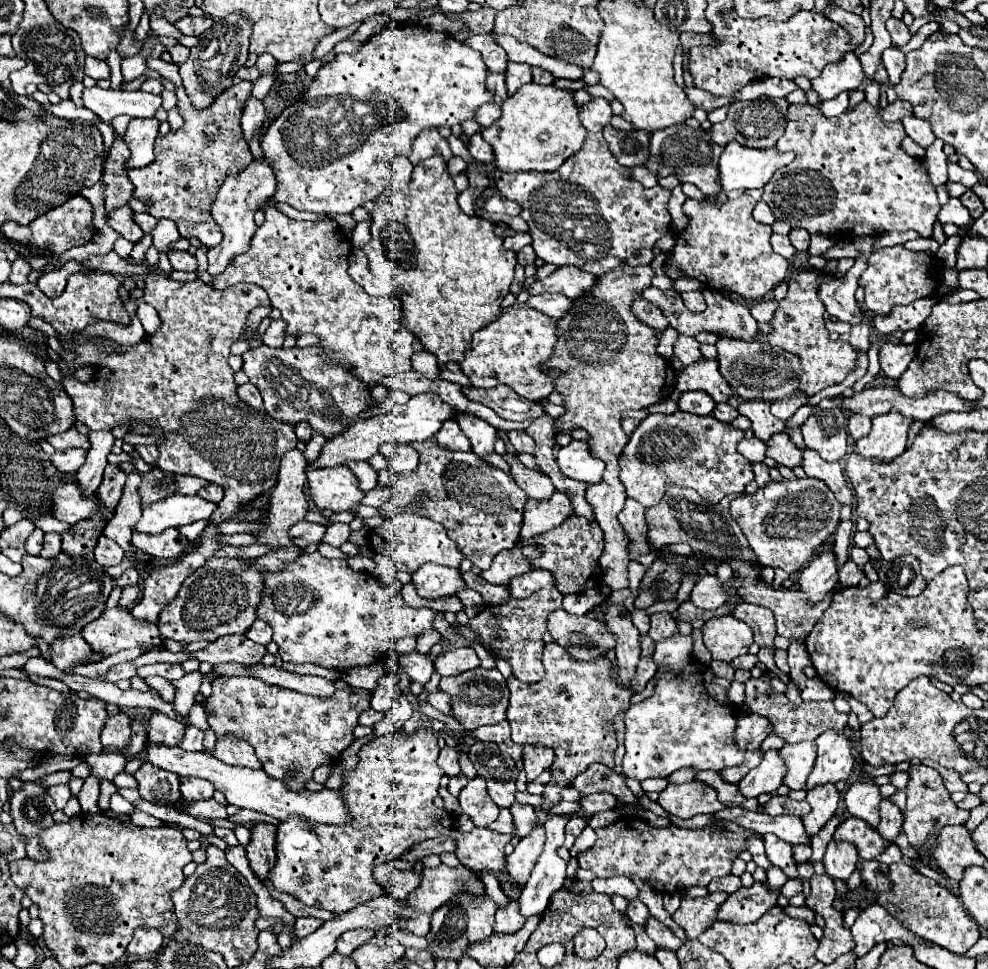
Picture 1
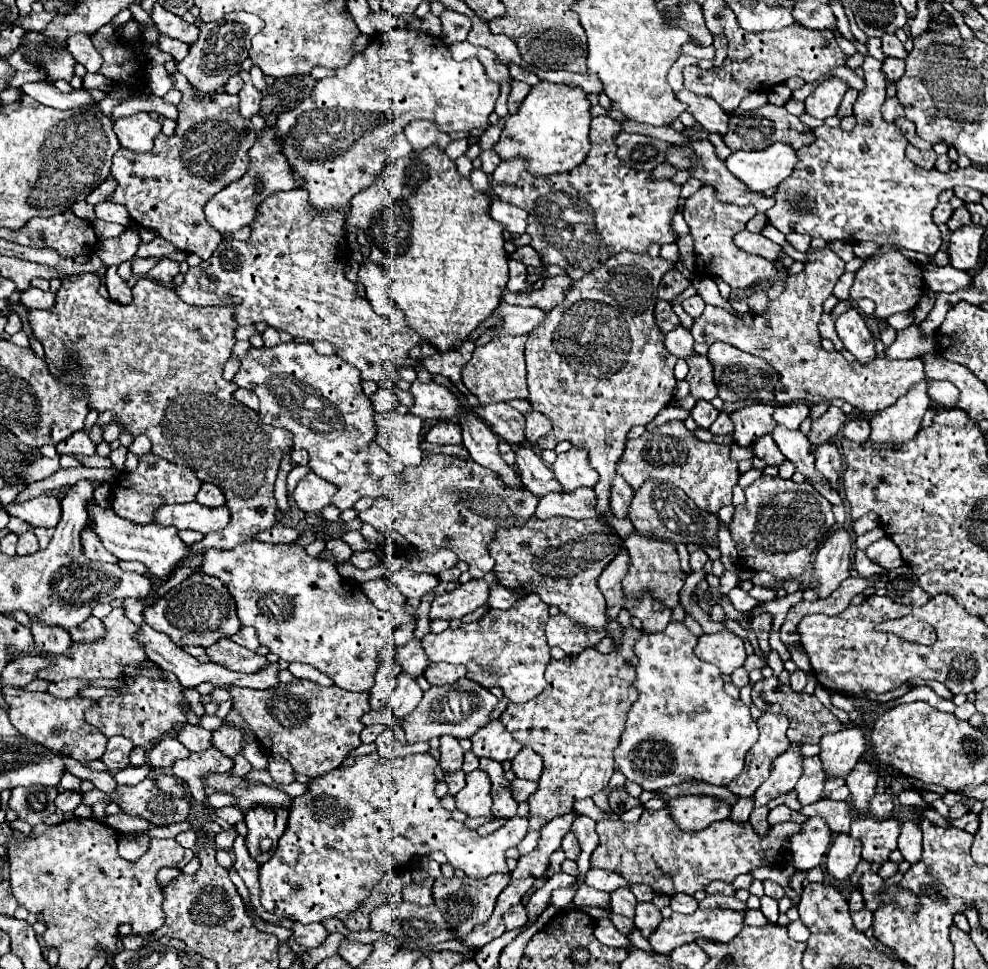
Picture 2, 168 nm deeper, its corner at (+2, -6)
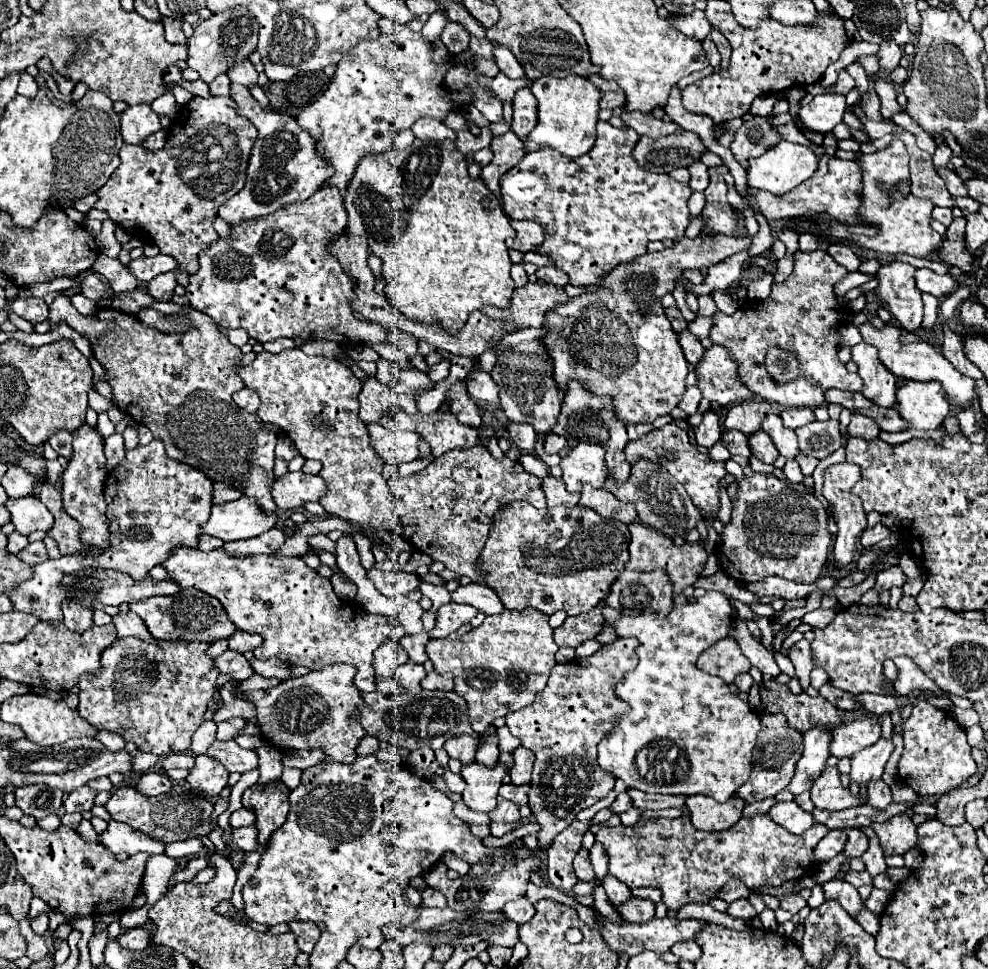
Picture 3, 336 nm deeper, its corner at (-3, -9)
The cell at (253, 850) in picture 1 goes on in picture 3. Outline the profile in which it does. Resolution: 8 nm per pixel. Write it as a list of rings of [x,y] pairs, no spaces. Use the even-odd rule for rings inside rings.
[[[283,781],[267,783],[265,787],[249,787],[245,789],[241,803],[245,809],[253,811],[257,815],[257,831],[259,831],[259,843],[265,847],[271,833],[279,829],[289,813],[289,789]]]

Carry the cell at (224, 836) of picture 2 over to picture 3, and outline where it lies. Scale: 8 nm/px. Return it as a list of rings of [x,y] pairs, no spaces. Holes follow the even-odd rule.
[[[241,827],[241,829],[235,829],[231,841],[233,841],[233,843],[237,845],[237,849],[241,849],[241,851],[257,851],[257,847],[259,847],[255,827]]]

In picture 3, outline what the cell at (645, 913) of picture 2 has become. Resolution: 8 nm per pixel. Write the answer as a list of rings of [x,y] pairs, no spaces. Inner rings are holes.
[[[627,899],[627,903],[623,903],[623,907],[615,907],[621,917],[625,921],[631,921],[631,923],[645,923],[649,919],[655,917],[655,905],[649,901],[649,899]]]

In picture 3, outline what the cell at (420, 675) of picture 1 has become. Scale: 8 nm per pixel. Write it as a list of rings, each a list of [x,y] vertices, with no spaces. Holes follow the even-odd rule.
[[[423,631],[419,635],[405,635],[403,637],[403,647],[409,653],[409,659],[415,663],[425,663],[429,657],[425,653],[425,645],[429,641],[429,635]]]

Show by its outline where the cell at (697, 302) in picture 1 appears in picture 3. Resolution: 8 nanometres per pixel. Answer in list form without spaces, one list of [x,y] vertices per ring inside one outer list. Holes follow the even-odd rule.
[[[699,295],[697,301],[699,301],[699,315],[709,317],[709,315],[717,313],[717,305],[715,305],[715,301],[713,301],[711,295]]]

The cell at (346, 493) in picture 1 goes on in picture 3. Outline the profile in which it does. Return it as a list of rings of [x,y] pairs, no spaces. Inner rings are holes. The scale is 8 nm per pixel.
[[[289,471],[281,477],[275,477],[271,487],[273,501],[279,509],[299,509],[305,501],[319,501],[323,493],[323,479],[319,479],[319,475],[305,475],[301,471]]]

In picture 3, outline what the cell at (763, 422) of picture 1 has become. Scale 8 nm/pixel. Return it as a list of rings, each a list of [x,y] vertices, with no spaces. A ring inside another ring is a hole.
[[[761,401],[737,403],[737,405],[733,405],[729,409],[723,425],[727,429],[737,429],[737,431],[741,431],[745,435],[751,435],[751,433],[761,429],[761,421],[769,413],[777,413],[777,409],[771,403],[761,403]]]

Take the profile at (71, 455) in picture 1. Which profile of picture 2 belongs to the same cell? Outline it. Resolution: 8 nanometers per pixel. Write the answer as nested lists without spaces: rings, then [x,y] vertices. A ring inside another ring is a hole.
[[[56,456],[56,458],[38,458],[38,460],[34,460],[30,466],[28,466],[28,470],[26,470],[26,474],[24,474],[24,480],[26,482],[36,482],[36,480],[44,480],[44,478],[48,478],[48,476],[52,476],[54,472],[58,472],[60,470],[60,456]]]

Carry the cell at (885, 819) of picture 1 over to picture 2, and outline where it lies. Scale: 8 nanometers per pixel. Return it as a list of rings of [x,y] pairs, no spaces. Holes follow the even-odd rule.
[[[876,794],[870,800],[870,814],[874,818],[878,818],[878,820],[890,818],[890,812],[892,812],[892,796],[890,794]]]

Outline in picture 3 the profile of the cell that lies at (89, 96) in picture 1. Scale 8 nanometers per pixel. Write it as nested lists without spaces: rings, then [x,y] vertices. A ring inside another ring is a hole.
[[[21,73],[21,77],[19,77],[19,87],[17,87],[17,93],[19,95],[25,95],[25,97],[33,97],[33,95],[37,95],[37,89],[39,89],[39,85],[37,85],[37,81],[29,75],[29,73]]]

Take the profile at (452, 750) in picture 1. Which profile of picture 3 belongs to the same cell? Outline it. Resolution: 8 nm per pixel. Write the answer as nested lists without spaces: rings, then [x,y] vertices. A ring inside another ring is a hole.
[[[463,733],[453,739],[447,739],[443,749],[449,753],[451,759],[459,759],[461,763],[471,763],[471,761],[475,761],[477,745],[479,745],[479,737]]]

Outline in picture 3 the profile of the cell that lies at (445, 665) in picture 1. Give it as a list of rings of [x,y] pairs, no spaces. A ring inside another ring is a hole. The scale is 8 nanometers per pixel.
[[[431,671],[421,681],[421,687],[427,689],[427,691],[451,691],[453,689],[453,675],[451,673],[439,675],[437,671]]]

